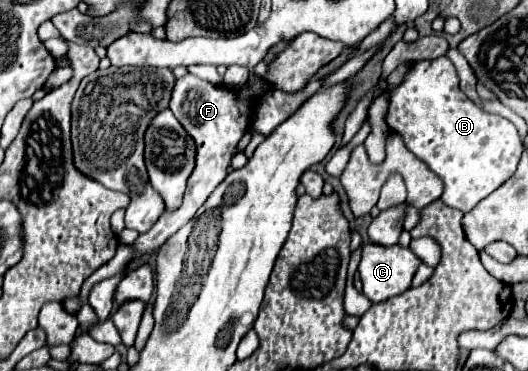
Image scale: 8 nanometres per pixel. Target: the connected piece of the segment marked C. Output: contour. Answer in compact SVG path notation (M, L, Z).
M367 243L363 247L363 255L361 255L361 263L359 263L363 295L371 303L381 303L395 295L401 295L403 291L407 291L411 287L411 279L413 279L417 267L419 267L419 259L411 253L411 249L403 249L399 245L381 247L381 245Z

